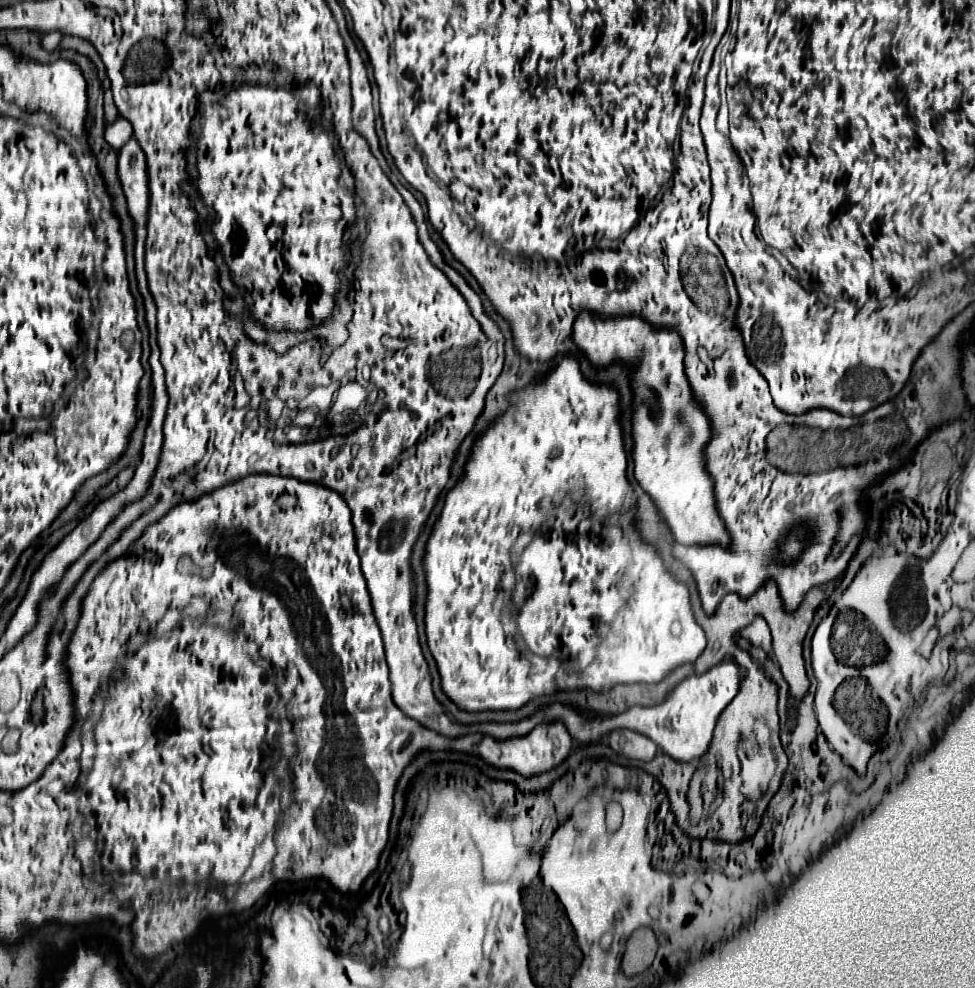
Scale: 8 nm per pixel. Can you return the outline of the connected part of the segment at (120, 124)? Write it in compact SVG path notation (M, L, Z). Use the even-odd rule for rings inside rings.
M120 116L116 122L108 124L108 126L106 126L106 132L104 132L106 142L108 142L114 150L120 150L132 136L134 136L132 124L130 124L126 118L122 118L122 116Z

